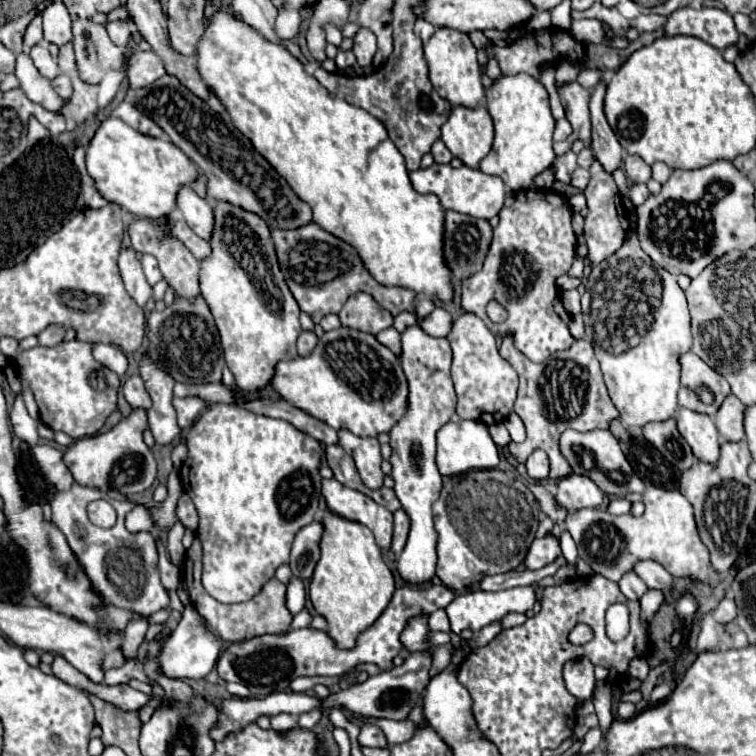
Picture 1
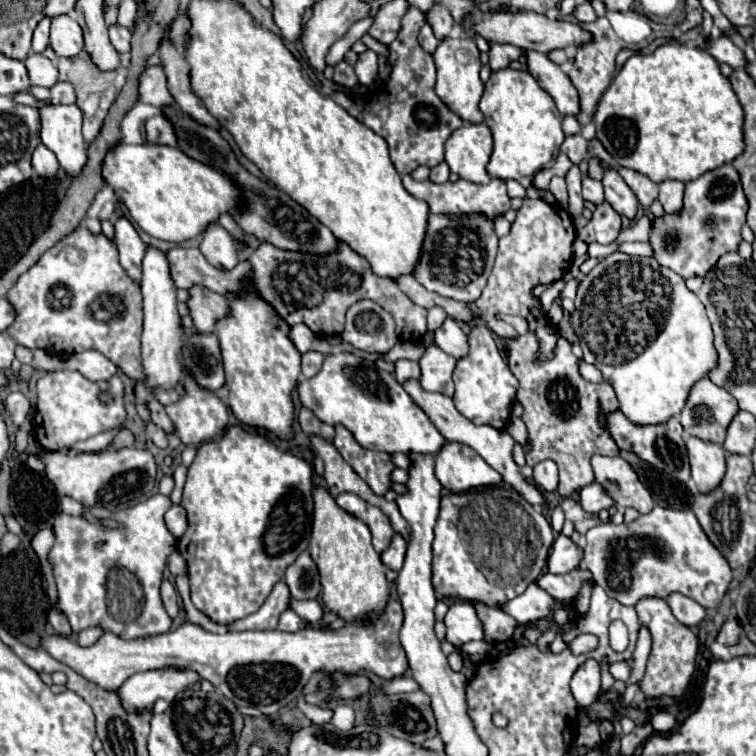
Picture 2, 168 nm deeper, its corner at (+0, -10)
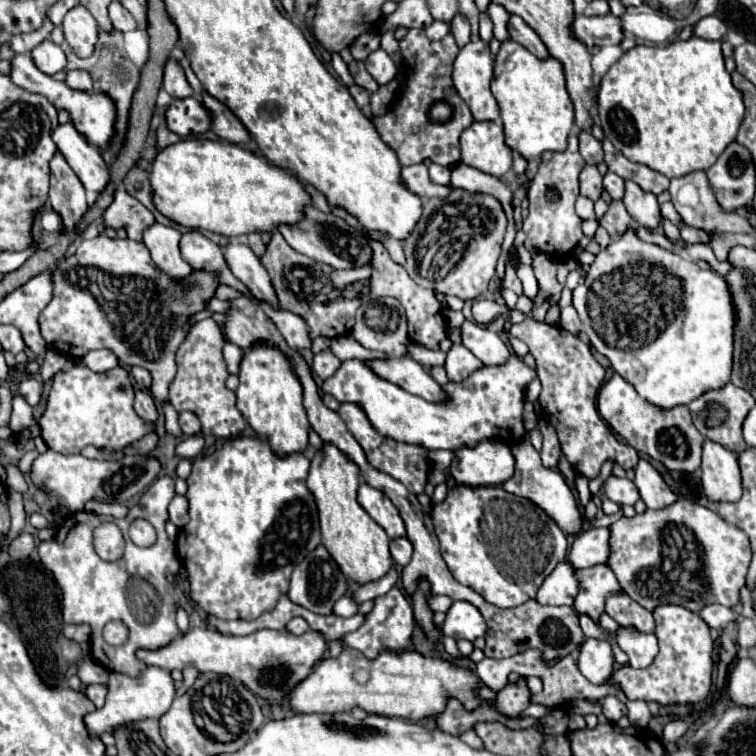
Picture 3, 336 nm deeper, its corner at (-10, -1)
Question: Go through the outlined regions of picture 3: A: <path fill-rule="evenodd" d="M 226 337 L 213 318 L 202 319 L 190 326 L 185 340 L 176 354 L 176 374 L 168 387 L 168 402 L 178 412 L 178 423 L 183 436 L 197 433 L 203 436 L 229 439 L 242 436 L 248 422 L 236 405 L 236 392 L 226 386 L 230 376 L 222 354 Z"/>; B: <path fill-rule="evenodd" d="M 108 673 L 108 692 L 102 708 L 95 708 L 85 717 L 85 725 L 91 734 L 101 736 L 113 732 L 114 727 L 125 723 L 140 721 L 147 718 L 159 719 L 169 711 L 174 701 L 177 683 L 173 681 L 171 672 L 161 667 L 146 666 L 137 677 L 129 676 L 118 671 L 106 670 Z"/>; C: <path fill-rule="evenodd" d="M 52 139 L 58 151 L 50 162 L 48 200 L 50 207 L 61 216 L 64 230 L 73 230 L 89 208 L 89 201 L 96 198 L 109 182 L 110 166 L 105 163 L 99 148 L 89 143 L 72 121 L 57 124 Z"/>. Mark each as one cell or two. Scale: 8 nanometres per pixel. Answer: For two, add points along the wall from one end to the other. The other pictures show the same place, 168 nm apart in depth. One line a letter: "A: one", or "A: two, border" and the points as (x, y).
A: two, border (178, 412), (190, 410), (199, 421), (200, 432)
B: one
C: two, border (58, 149), (83, 185), (85, 195), (89, 200)

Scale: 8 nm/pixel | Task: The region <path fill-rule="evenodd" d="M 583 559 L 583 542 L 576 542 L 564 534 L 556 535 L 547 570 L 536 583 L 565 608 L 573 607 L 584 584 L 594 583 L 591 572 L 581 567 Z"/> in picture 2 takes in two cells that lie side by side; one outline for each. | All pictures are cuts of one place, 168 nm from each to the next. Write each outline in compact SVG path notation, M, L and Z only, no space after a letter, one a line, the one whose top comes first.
M564 534L555 536L553 546L547 560L547 572L565 574L582 565L584 559L583 542L576 542Z
M580 566L565 574L553 574L545 571L536 583L548 594L551 594L555 600L558 600L559 604L562 604L565 608L570 608L577 601L584 584L593 584L594 581L591 572Z

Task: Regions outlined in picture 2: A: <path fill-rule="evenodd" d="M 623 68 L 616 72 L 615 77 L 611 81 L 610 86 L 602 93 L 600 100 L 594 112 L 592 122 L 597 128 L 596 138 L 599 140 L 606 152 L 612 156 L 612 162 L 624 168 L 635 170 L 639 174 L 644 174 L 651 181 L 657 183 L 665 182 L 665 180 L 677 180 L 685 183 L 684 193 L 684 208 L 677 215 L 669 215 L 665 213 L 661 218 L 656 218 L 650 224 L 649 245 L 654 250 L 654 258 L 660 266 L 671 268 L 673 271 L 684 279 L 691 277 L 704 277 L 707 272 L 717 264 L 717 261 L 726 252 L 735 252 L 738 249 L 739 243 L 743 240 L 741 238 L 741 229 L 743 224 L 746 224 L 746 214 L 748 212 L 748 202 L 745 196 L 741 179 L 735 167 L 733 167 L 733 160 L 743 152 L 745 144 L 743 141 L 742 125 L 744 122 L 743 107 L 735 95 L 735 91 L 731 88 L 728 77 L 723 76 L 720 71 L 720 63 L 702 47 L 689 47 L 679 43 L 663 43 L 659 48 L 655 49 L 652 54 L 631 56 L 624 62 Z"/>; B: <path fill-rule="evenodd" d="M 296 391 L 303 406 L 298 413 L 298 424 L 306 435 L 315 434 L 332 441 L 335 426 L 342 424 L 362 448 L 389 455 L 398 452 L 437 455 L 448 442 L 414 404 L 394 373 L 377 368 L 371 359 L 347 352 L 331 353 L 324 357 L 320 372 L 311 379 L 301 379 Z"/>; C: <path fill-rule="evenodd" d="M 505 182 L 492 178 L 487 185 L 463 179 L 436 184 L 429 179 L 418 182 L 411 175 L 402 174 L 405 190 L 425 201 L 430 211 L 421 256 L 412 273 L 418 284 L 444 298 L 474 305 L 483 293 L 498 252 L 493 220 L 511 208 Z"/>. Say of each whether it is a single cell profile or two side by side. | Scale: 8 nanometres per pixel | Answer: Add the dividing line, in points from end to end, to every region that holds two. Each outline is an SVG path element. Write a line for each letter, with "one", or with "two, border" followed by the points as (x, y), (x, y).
A: two, border (731, 163), (722, 163), (685, 183)
B: two, border (303, 407), (308, 407), (319, 418), (334, 427)
C: two, border (430, 213), (471, 214), (473, 212), (480, 212), (493, 219)

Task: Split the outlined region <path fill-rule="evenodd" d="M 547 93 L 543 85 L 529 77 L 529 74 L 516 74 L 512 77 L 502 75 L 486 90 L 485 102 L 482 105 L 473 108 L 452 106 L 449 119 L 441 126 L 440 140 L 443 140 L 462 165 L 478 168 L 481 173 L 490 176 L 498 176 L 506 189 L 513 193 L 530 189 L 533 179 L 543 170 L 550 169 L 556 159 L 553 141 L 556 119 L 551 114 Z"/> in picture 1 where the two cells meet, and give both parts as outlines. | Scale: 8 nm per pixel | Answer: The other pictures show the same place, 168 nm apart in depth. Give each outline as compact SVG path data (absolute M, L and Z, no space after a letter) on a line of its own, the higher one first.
M524 73L512 77L502 75L486 90L484 104L494 124L494 142L478 170L498 176L513 193L530 189L533 179L550 169L556 159L553 141L556 119L551 114L547 93L538 80Z
M484 103L473 108L452 106L449 119L445 122L445 124L443 124L443 126L441 126L440 132L440 140L443 140L451 154L453 154L454 157L457 157L457 159L462 162L462 165L473 168L478 168L481 159L485 158L485 156L489 154L494 142L494 124Z

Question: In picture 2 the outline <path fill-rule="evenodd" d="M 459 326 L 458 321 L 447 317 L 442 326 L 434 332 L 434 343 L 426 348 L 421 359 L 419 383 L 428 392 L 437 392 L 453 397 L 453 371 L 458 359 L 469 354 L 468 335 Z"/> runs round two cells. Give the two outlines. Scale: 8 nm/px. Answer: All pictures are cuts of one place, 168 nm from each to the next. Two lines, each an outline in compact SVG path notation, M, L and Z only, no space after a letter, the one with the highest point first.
M447 317L442 326L434 332L435 345L455 359L461 359L469 354L468 335L461 329L458 321Z
M430 345L426 348L423 356L418 360L419 367L421 367L419 383L423 389L453 397L454 380L452 376L457 361L458 359L443 352L437 345Z

